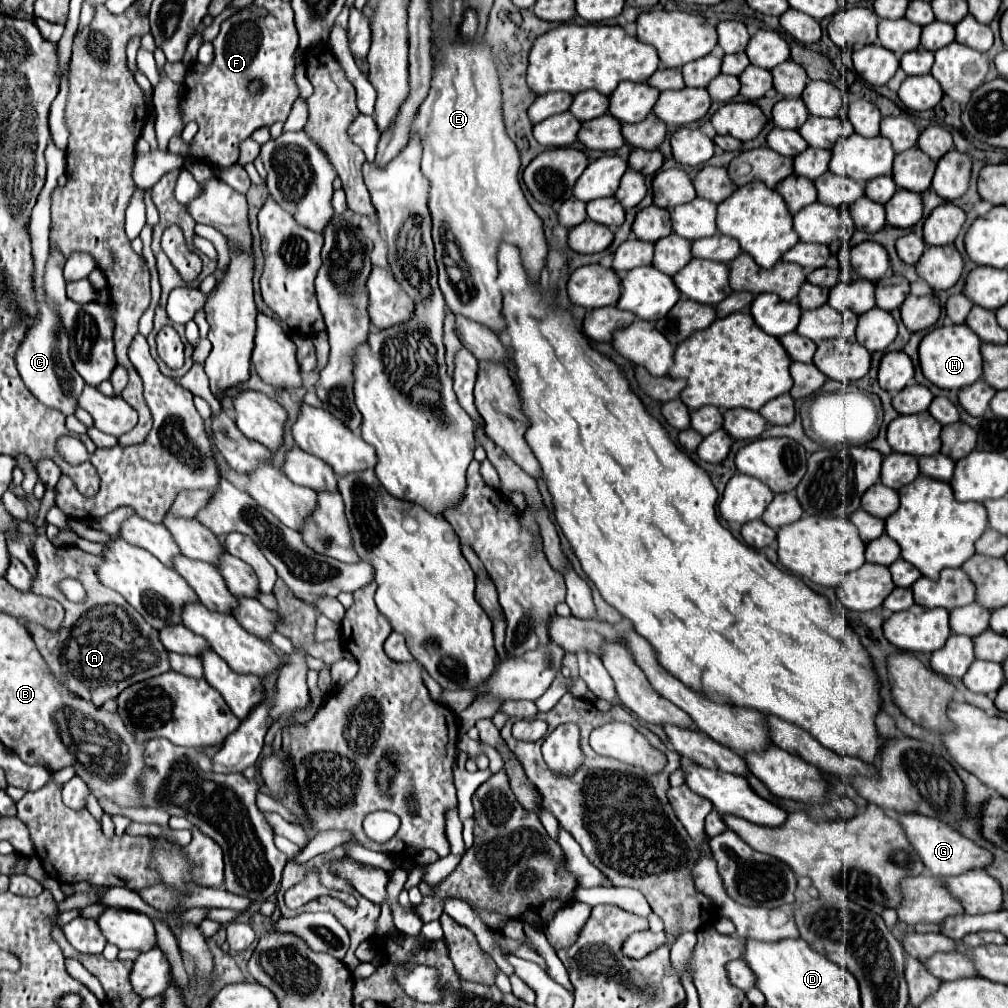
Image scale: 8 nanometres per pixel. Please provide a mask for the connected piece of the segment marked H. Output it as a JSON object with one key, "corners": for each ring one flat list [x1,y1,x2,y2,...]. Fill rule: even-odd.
{"corners":[[945,325,929,331,919,345,919,361,923,375,941,389,961,389,973,385,983,375,983,359,979,353,981,341,967,325]]}

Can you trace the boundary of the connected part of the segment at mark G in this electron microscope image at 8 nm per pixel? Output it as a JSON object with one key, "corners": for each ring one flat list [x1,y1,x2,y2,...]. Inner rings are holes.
{"corners":[[897,813,897,821,901,823,901,827,907,835,907,841,919,853,927,871,935,877,959,875,969,869,983,869,993,859,989,851,977,847,973,841,965,839,961,833,957,833,953,827,949,827,947,823,943,823,939,819,933,819,927,815,917,815,917,813]]}

